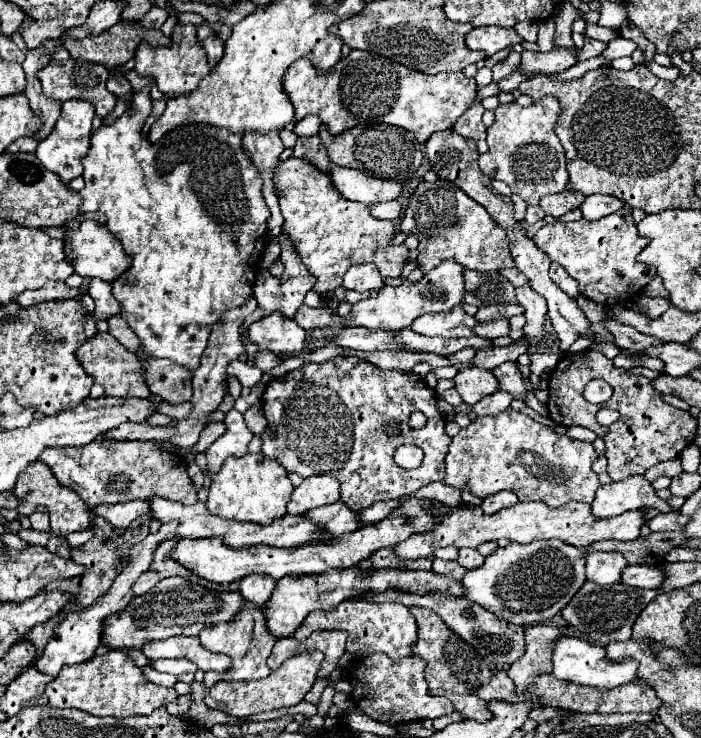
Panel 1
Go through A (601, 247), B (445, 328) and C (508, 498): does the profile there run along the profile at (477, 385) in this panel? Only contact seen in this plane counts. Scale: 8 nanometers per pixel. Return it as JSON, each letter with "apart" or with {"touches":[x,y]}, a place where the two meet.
{"A":"apart","B":"apart","C":"apart"}

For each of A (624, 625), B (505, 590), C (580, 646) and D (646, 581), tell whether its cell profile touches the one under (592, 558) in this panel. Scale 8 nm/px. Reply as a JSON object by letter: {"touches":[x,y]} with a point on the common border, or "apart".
{"A":{"touches":[602,584]},"B":{"touches":[584,566]},"C":"apart","D":{"touches":[621,572]}}

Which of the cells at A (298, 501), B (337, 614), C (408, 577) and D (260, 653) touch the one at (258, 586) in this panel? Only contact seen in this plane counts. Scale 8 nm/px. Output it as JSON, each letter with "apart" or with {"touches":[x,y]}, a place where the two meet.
{"A":"apart","B":"apart","C":{"touches":[271,595]},"D":{"touches":[254,602]}}

